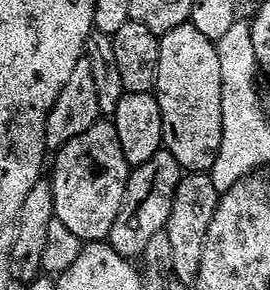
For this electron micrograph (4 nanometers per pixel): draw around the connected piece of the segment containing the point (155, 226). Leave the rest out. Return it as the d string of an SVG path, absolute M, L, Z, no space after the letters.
M164 147L151 154L147 162L136 165L130 171L119 214L115 214L115 222L111 222L107 237L109 245L120 256L140 257L152 235L165 231L165 223L171 214L171 202L175 198L175 186L179 186L182 175L183 169L179 162L175 162L175 154L171 154Z

